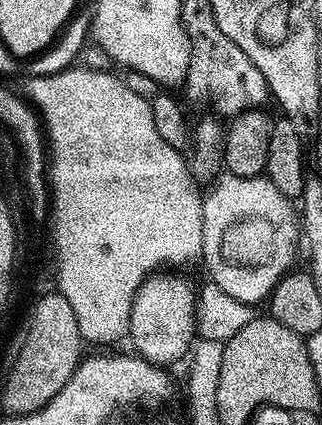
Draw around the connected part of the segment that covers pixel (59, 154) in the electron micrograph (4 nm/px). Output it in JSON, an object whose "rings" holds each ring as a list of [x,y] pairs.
{"rings":[[[70,67],[63,69],[59,73],[45,74],[43,76],[32,76],[31,82],[27,85],[26,96],[29,98],[30,104],[37,110],[38,116],[41,118],[42,124],[47,124],[47,133],[45,129],[45,137],[49,142],[49,186],[50,186],[50,200],[57,205],[57,255],[59,256],[59,292],[62,293],[65,299],[69,299],[69,307],[73,307],[73,315],[77,315],[77,327],[81,327],[81,335],[84,342],[95,345],[103,345],[99,347],[111,347],[114,341],[124,340],[128,336],[128,329],[130,327],[130,311],[133,307],[135,296],[138,294],[139,288],[143,285],[149,275],[154,274],[155,268],[158,265],[183,265],[186,261],[191,261],[200,256],[203,252],[203,197],[201,196],[201,189],[199,193],[196,179],[191,176],[191,170],[188,162],[185,160],[184,154],[178,149],[169,147],[169,143],[165,143],[165,139],[161,139],[161,135],[157,135],[157,127],[153,127],[153,111],[151,110],[150,100],[145,96],[142,97],[139,93],[134,93],[129,86],[123,81],[118,81],[111,73],[102,73],[99,69],[77,69],[78,67]]]}

